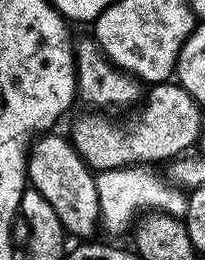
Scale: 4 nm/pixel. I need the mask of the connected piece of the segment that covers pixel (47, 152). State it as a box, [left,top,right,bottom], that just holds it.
[26,131,102,239]

